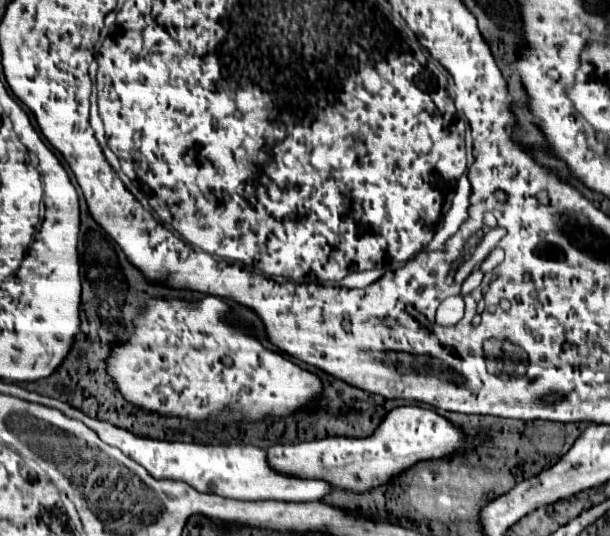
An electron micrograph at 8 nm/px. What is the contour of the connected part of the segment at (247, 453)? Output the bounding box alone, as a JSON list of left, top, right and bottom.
[5,385,333,501]

